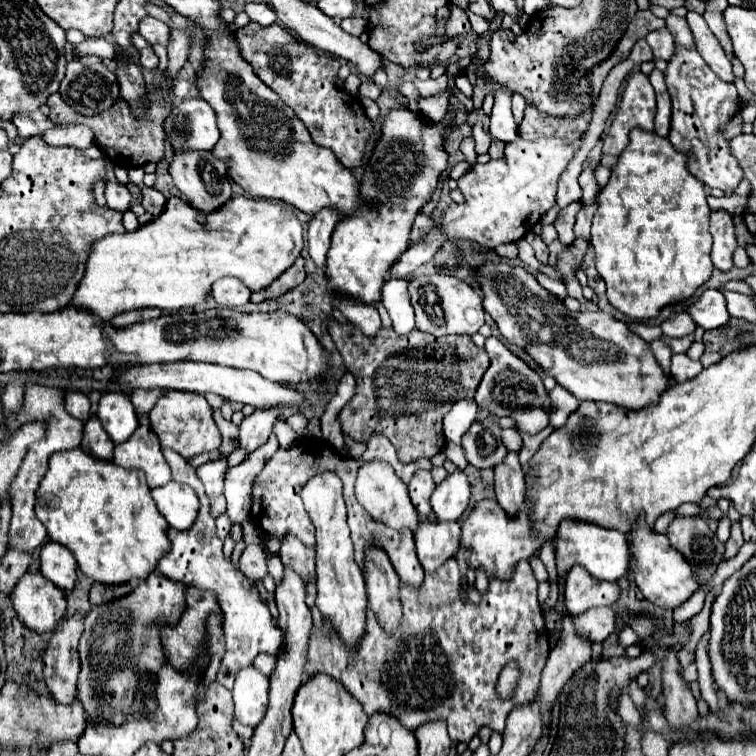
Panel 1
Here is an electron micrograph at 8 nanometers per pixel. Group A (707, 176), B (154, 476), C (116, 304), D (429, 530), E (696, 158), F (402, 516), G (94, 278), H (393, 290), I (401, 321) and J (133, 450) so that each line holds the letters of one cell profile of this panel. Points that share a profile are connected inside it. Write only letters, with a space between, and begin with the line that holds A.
A E
B J
C G
D
F
H I

